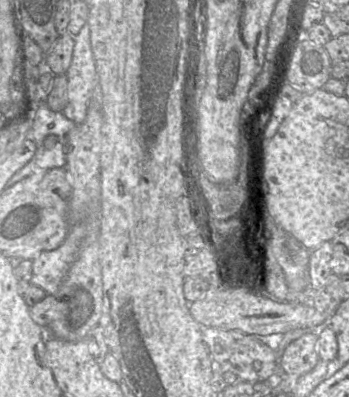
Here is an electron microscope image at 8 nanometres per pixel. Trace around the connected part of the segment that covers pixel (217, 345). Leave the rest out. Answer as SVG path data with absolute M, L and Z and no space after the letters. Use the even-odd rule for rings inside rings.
M204 327L204 345L210 349L212 359L218 362L223 371L234 373L243 381L265 381L271 375L284 372L280 368L280 351L278 351L284 334L254 336L237 330L223 330Z

